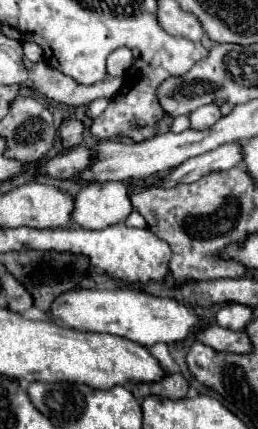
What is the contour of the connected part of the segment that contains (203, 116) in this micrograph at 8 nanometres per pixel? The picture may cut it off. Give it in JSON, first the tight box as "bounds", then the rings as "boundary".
{"bounds":[189,104,221,130],"boundary":[[[207,104],[207,106],[201,106],[197,108],[195,112],[189,114],[189,120],[191,120],[191,130],[207,130],[211,128],[217,120],[221,118],[221,112],[219,112],[219,106],[217,104]]]}

